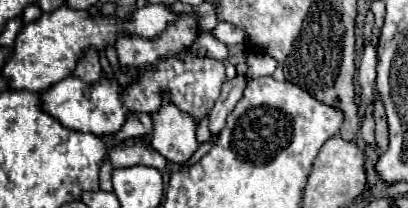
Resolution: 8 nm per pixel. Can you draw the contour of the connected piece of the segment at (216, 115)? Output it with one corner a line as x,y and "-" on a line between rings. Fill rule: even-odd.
236,75
232,81
226,81
222,85
222,93
210,111
210,133
212,135
218,135
224,129
226,117
234,109
236,101
240,101
246,83
248,83
248,79
244,75

